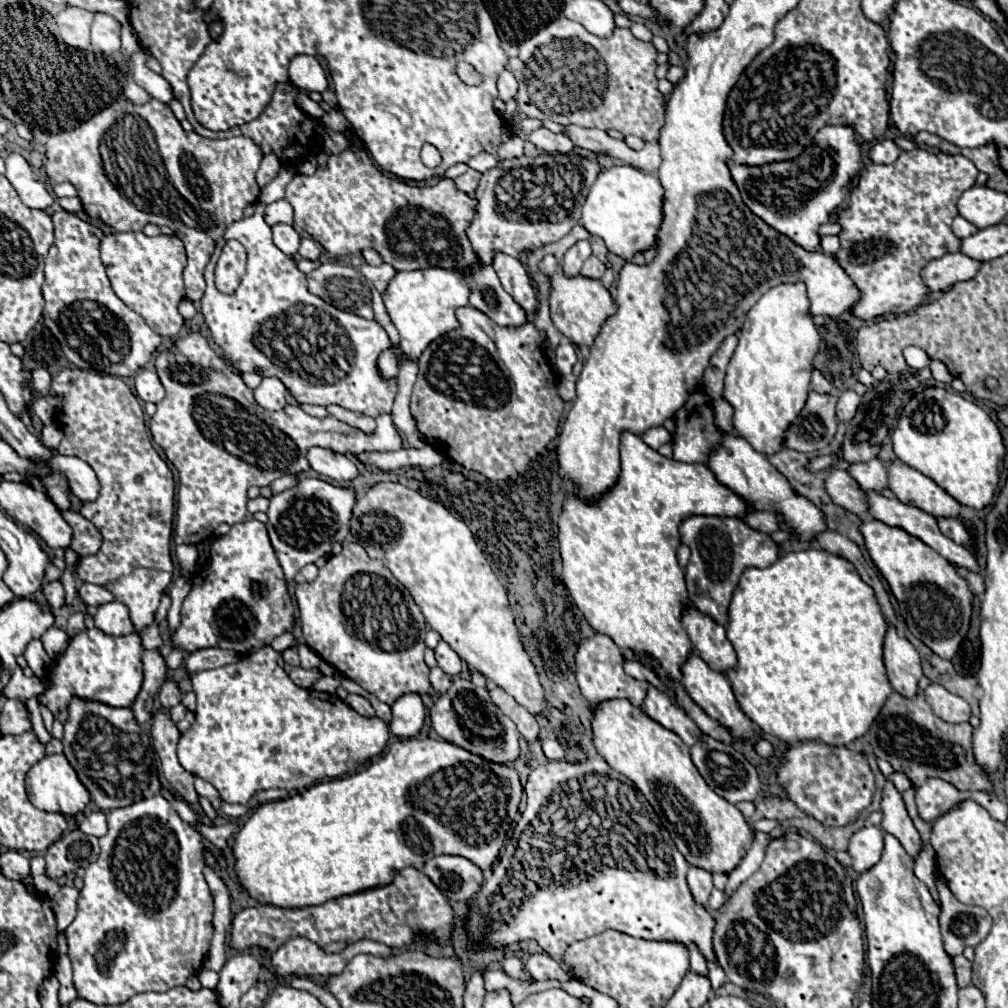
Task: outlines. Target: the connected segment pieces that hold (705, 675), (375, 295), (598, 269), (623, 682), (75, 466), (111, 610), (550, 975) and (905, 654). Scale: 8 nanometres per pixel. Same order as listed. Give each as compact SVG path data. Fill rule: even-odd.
M690 654L686 658L686 662L682 664L682 684L686 688L686 692L690 694L690 698L708 714L712 716L714 720L718 720L722 726L726 726L734 736L740 736L740 738L750 738L754 734L754 724L746 718L746 714L740 710L736 698L734 698L734 692L730 688L730 682L726 678L724 672L716 672L712 670L698 654Z
M326 262L322 264L318 270L312 270L308 274L308 290L316 296L320 296L324 302L340 308L340 310L346 310L346 312L352 312L356 316L362 316L362 318L368 318L372 320L374 314L376 314L376 322L380 322L380 326L384 326L384 330L388 332L390 340L394 344L398 344L398 330L394 328L394 324L390 322L388 314L386 314L386 308L384 308L384 302L382 302L382 296L376 288L372 288L372 294L370 294L370 282L358 272L354 270L352 266L342 266L342 264L334 264L334 262ZM372 306L374 306L374 312L372 312Z
M590 256L586 262L584 262L584 266L582 266L582 276L586 276L586 278L602 278L602 274L604 274L604 270L606 270L606 266L598 260L598 256Z
M594 634L592 638L586 638L584 642L580 642L576 652L576 682L582 690L582 696L592 704L598 704L610 698L628 698L634 706L642 706L648 682L630 678L624 672L622 664L624 660L622 660L620 648L606 634Z
M52 454L52 470L60 470L68 478L68 488L74 496L78 496L82 502L96 500L100 492L100 484L96 480L94 470L76 456L62 456Z
M118 600L100 606L98 614L94 616L94 622L96 622L96 628L100 628L110 636L124 636L134 632L128 608Z
M532 954L524 962L524 968L532 976L532 980L554 980L554 978L560 982L570 980L570 976L562 970L562 966L548 954Z
M888 626L884 636L884 666L896 692L908 698L918 694L918 680L922 678L920 654L906 638L896 634L894 626Z

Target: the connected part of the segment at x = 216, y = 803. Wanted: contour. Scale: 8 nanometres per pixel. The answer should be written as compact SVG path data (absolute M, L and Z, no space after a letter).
M196 776L196 778L194 778L194 788L196 788L196 792L198 792L200 796L206 796L216 810L220 810L220 794L218 794L218 790L216 790L210 782L206 782L206 780L202 780L200 776Z

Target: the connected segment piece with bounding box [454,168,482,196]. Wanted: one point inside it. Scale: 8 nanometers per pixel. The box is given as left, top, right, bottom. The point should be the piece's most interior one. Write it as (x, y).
(468, 182)

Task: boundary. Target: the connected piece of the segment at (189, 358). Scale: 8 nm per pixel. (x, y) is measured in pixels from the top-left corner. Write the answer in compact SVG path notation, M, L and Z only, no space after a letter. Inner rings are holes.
M188 334L186 338L176 340L174 348L162 352L156 360L158 376L166 388L164 400L158 402L156 414L150 418L150 432L154 442L164 450L166 458L174 464L180 478L178 502L176 502L176 544L198 544L214 534L218 524L238 524L250 520L252 514L246 510L248 488L250 486L268 486L282 474L302 474L310 466L306 462L306 450L310 446L322 446L340 454L352 452L388 452L400 450L404 440L396 430L390 414L382 414L376 418L376 430L372 434L364 434L340 422L332 416L314 418L308 416L300 406L286 406L278 412L268 412L260 408L250 392L250 388L242 382L240 374L228 370L226 362L216 356L216 352L208 346L202 334Z

